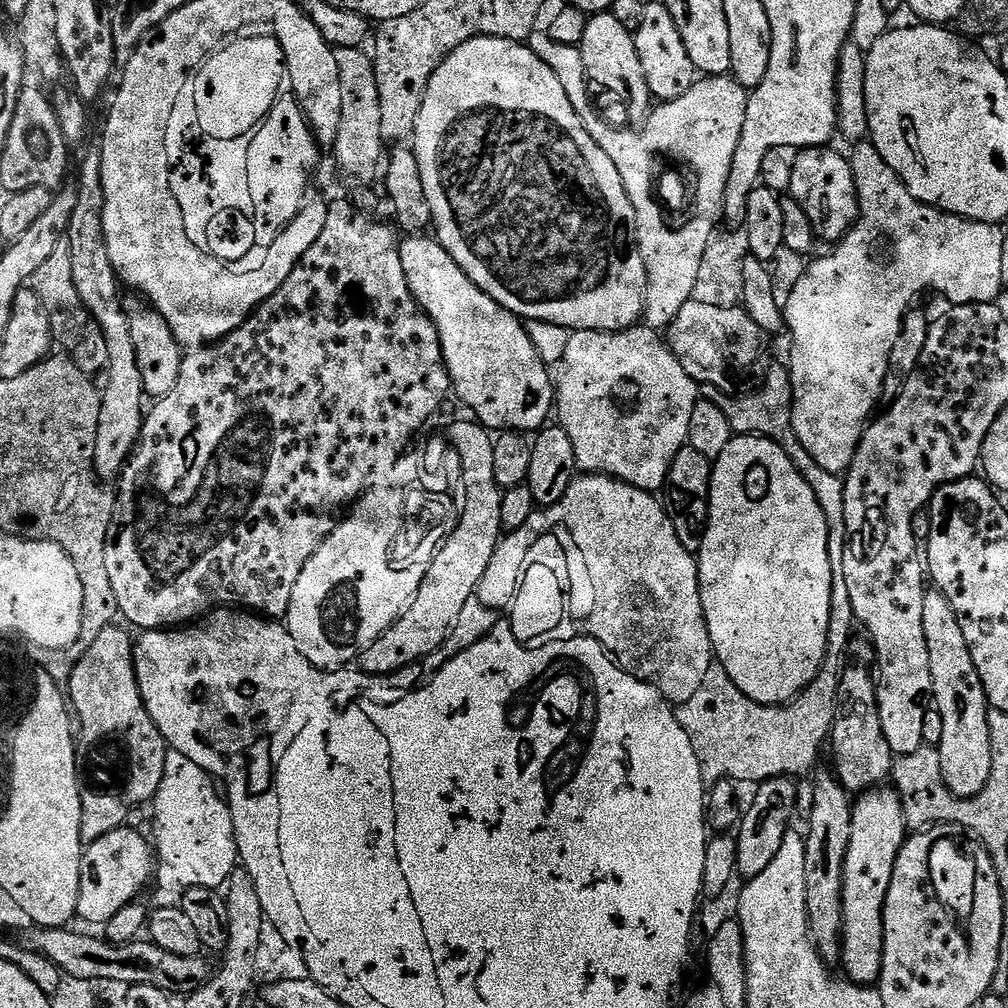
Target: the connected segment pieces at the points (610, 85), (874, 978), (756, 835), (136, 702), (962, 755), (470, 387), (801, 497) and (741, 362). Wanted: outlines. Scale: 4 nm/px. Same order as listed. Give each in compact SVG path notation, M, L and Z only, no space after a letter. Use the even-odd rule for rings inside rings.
M603 12L589 19L586 34L582 34L582 42L578 47L584 63L584 75L595 87L597 84L608 92L617 92L640 108L649 107L650 93L646 74L642 74L642 62L638 58L636 49L636 37L633 32L620 25L618 18L614 18L611 12Z
M877 786L863 793L852 809L850 846L844 859L844 934L840 959L843 975L854 984L872 986L880 979L884 957L884 903L890 890L890 878L894 878L894 862L910 832L904 819L904 804L892 786Z
M788 776L774 777L761 783L755 790L756 797L752 805L746 808L738 825L736 837L736 870L745 881L753 880L770 862L774 862L774 854L782 850L784 836L790 830L788 824L792 816L797 815L796 810L796 787L797 781ZM740 831L740 832L739 832Z
M119 626L106 628L98 638L94 638L93 646L73 668L66 696L78 721L76 773L80 779L82 802L80 835L83 843L90 845L102 838L102 834L110 834L115 828L125 827L127 820L124 819L139 804L147 805L155 797L162 782L162 770L166 770L166 754L170 749L142 702L142 694L136 681L133 637L128 637Z
M938 591L924 593L922 627L930 650L932 700L942 714L942 742L938 745L942 778L953 796L977 796L986 786L992 769L992 739L988 725L990 705L982 678L978 678L978 670L974 670L974 658L970 658L970 646L966 646L954 606L950 606L948 599Z
M431 235L401 239L400 257L413 298L438 330L454 396L489 430L539 433L554 412L554 380L527 336L525 321L487 296Z
M733 435L732 441L722 450L722 454L712 466L710 498L708 499L708 522L704 525L704 537L698 553L700 565L700 597L706 626L710 630L710 642L715 663L720 664L729 674L734 686L758 704L782 705L790 703L804 688L814 682L820 667L824 665L828 649L828 631L830 630L830 598L832 597L832 567L828 553L828 527L826 514L810 490L810 482L790 462L786 450L764 436Z
M693 298L682 306L677 317L666 329L666 343L674 358L682 362L682 370L690 374L697 385L709 384L709 389L724 390L739 372L744 372L760 352L760 327L743 306L727 308L724 304L707 304Z

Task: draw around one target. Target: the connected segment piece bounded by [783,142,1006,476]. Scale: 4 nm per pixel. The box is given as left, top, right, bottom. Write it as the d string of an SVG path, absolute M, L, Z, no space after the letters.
M860 142L856 148L850 152L850 163L854 174L854 186L856 196L860 200L860 216L856 219L856 224L844 236L844 239L835 245L836 248L829 256L824 256L821 260L816 260L805 267L802 278L798 280L794 292L790 295L789 302L783 307L784 318L787 331L790 333L792 342L792 362L790 371L792 374L792 425L794 434L798 442L822 466L822 470L830 470L830 474L839 476L847 473L848 467L852 465L852 459L856 453L856 448L860 444L860 439L864 437L864 429L869 423L870 417L877 411L876 399L880 396L880 391L884 388L884 379L888 376L888 359L892 356L892 351L896 348L896 343L900 340L900 327L904 324L904 315L908 312L908 303L915 298L919 292L924 292L927 288L933 288L936 292L941 292L948 299L949 305L953 304L991 304L1005 291L1004 284L1004 228L994 224L983 224L973 220L964 220L960 216L951 216L948 212L940 212L936 208L931 208L929 204L918 202L910 190L906 190L904 183L886 166L884 159L878 154L878 150L870 142Z

